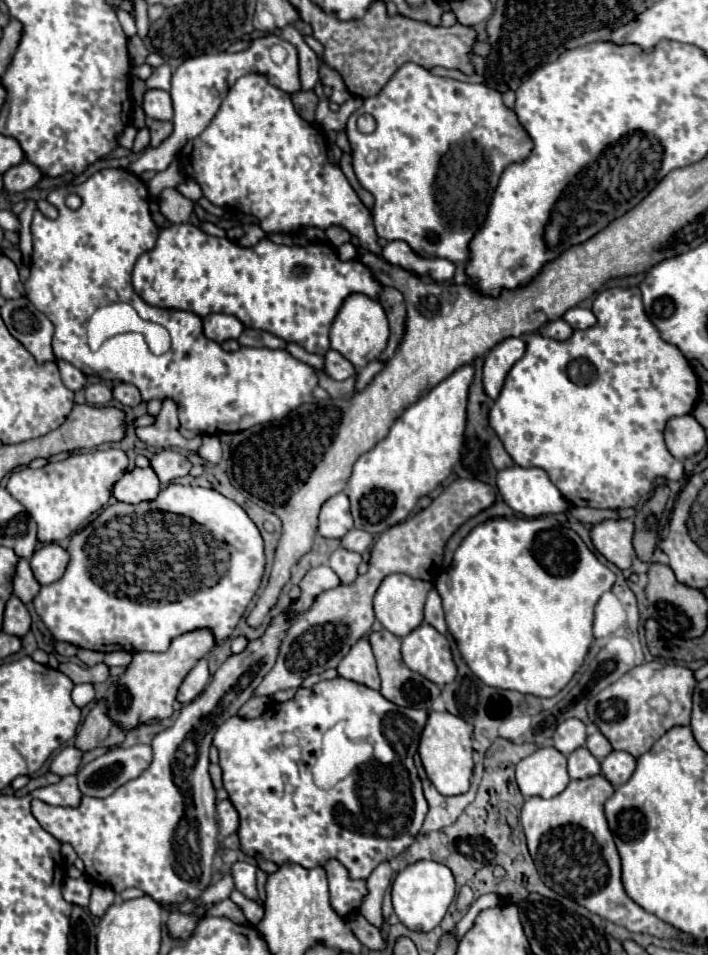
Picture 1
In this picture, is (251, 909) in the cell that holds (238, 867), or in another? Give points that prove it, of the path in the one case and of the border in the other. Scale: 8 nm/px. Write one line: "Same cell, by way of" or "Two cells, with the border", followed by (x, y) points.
Two cells, with the border (235, 889), (237, 889), (241, 894), (243, 894), (245, 898), (248, 898), (249, 900), (258, 901)

